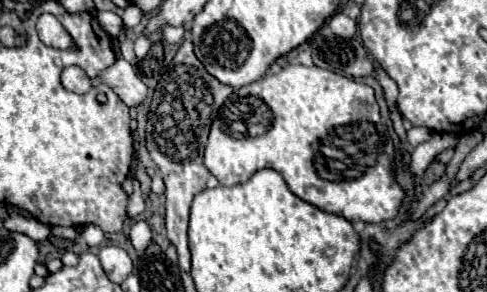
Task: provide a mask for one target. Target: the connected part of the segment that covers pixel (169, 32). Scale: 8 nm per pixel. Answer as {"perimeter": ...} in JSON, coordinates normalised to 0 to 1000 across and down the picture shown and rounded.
{"perimeter":[[[341,89],[337,99],[337,137],[345,147],[359,151],[368,147],[378,120],[378,96],[372,92],[357,92],[357,89]]]}

